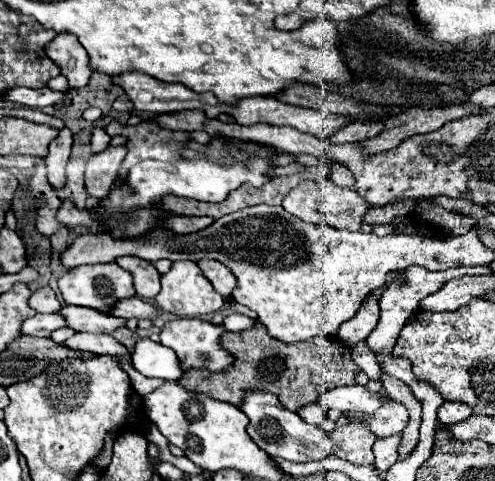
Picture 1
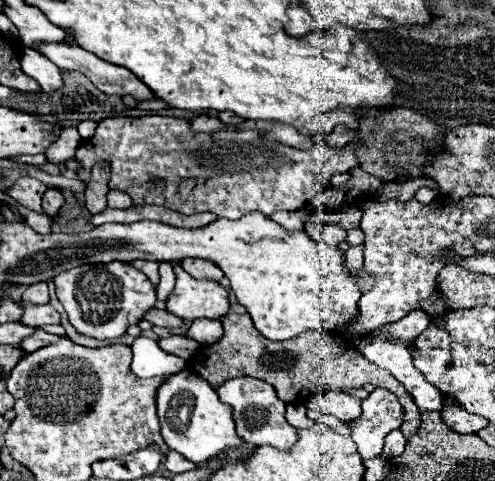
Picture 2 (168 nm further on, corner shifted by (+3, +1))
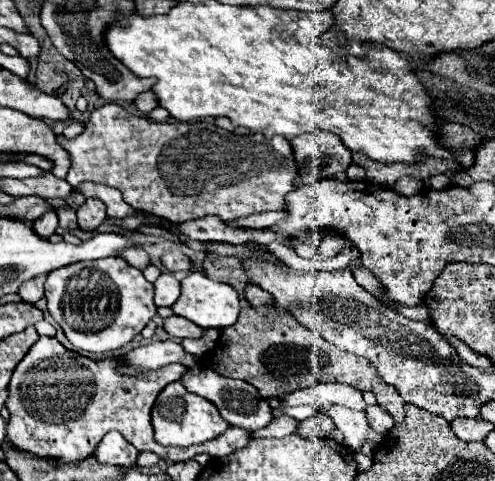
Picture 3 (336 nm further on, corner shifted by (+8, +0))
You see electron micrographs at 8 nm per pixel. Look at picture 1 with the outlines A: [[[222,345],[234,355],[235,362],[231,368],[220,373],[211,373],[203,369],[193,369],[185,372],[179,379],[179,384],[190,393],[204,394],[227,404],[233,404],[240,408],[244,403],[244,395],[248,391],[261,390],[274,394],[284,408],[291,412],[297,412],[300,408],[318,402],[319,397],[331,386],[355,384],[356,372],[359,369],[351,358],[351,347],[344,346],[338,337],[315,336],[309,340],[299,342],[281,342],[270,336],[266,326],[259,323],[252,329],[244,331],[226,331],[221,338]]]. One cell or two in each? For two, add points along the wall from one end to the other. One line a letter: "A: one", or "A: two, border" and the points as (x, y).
A: one

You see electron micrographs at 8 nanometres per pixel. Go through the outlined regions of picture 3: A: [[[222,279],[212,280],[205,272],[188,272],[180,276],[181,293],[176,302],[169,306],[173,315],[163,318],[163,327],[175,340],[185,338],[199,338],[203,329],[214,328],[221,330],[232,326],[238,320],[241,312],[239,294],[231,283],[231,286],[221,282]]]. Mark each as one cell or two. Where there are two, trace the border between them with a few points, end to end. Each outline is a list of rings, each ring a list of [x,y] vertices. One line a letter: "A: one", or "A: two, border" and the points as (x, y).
A: two, border (173, 314), (181, 315), (203, 328)

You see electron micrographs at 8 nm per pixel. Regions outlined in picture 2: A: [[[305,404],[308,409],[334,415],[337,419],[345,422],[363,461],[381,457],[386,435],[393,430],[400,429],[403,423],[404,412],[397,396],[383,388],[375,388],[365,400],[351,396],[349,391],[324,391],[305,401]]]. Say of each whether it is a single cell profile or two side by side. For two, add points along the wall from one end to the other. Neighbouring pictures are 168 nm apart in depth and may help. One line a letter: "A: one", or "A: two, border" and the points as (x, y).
A: two, border (362, 400), (360, 414), (355, 420), (345, 422)

